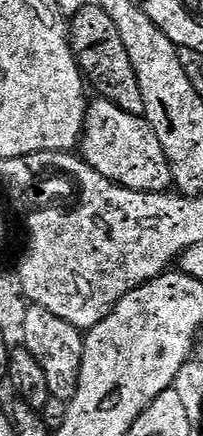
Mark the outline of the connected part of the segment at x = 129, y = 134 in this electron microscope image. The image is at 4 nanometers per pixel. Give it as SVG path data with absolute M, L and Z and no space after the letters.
M99 97L93 98L84 112L84 134L78 144L79 154L102 177L135 191L167 192L173 186L170 165L159 145L158 137L147 120L131 115L118 105Z

